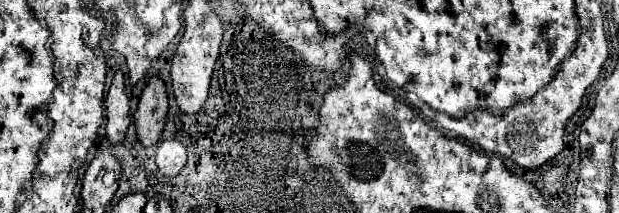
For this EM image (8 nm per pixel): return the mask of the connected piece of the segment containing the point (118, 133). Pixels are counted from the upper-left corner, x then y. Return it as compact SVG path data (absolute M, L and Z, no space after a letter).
M117 71L115 79L109 87L107 99L105 99L105 113L107 113L107 139L111 145L117 145L125 139L127 127L131 123L129 119L129 97L125 93L125 79L123 73Z

